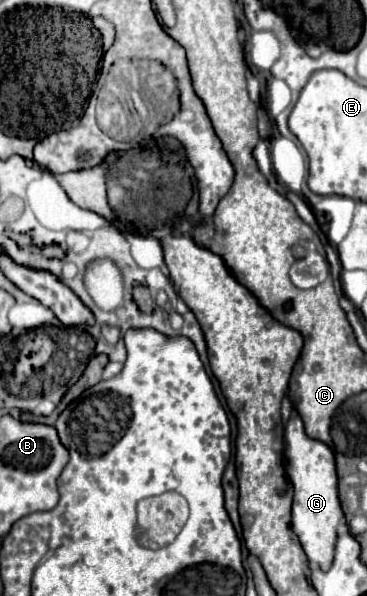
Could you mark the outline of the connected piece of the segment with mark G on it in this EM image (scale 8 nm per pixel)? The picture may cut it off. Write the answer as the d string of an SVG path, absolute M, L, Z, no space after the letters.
M297 413L289 419L284 427L286 443L287 477L293 483L293 531L297 533L301 547L311 563L319 569L329 569L333 563L337 527L343 519L343 511L337 495L337 473L333 451L311 437L307 437L303 429L303 421Z

